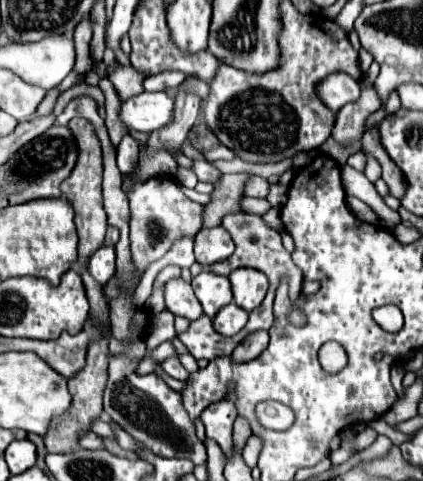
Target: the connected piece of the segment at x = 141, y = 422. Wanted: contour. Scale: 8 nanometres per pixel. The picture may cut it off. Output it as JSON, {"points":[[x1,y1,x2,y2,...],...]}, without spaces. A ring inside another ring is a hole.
{"points":[[136,339,124,355,110,359,108,385,104,391,104,411,124,427,136,441,146,443,156,455,162,457,186,457,196,465,206,463,206,449,194,433,194,425,182,407,180,393,170,389,156,373,138,377,134,373,136,363,144,357,144,339]]}

